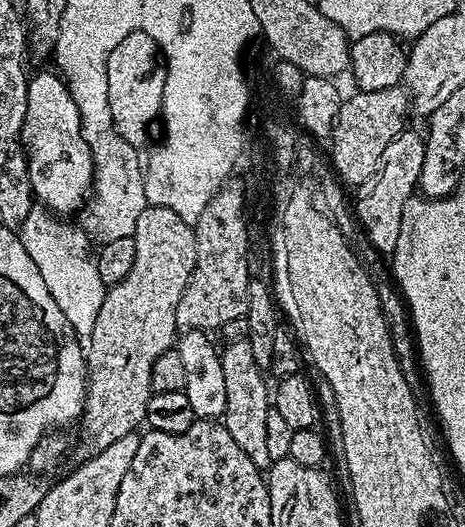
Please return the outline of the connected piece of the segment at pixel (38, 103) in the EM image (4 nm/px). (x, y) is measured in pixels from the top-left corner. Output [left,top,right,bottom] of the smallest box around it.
[22,71,94,217]

